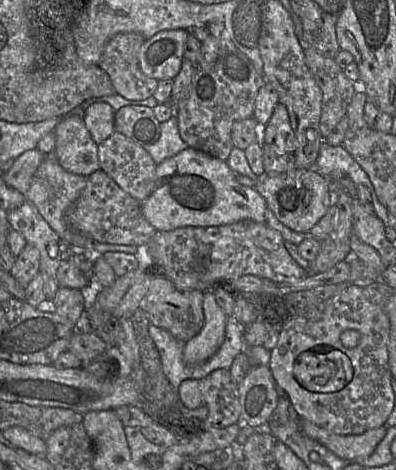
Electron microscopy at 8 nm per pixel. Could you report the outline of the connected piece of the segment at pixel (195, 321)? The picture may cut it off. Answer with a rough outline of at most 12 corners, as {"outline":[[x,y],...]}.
{"outline":[[159,270],[142,308],[186,343],[203,328],[204,292],[181,291]]}

